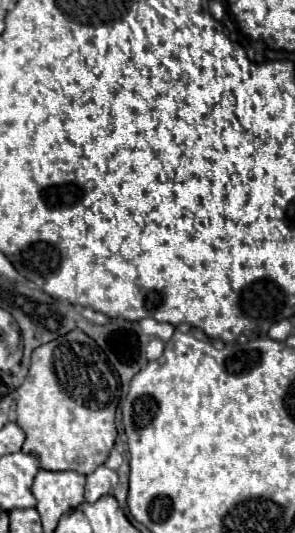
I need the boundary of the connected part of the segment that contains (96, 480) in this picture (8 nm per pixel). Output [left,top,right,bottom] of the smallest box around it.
[85,466,117,502]

